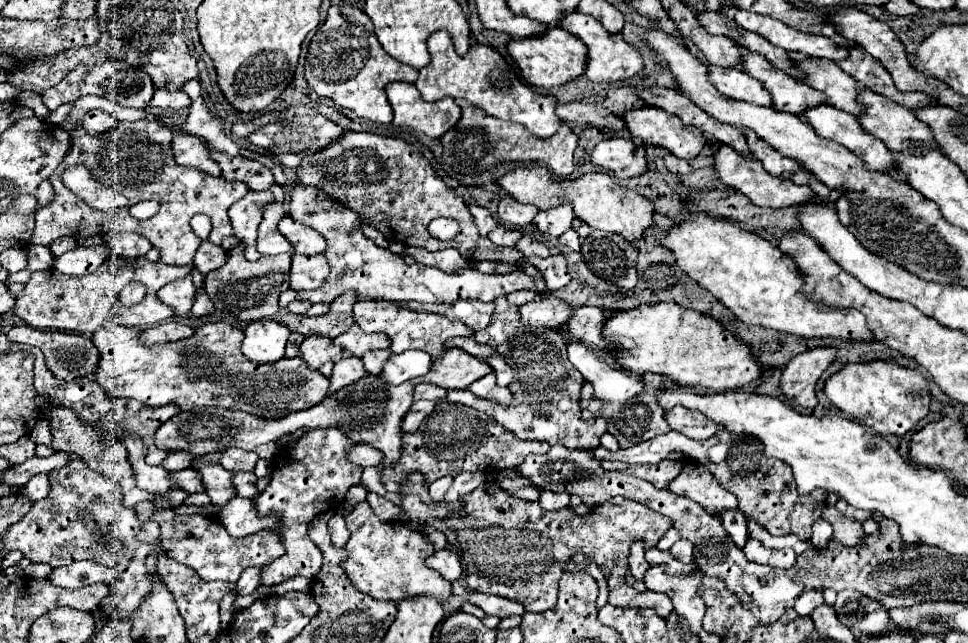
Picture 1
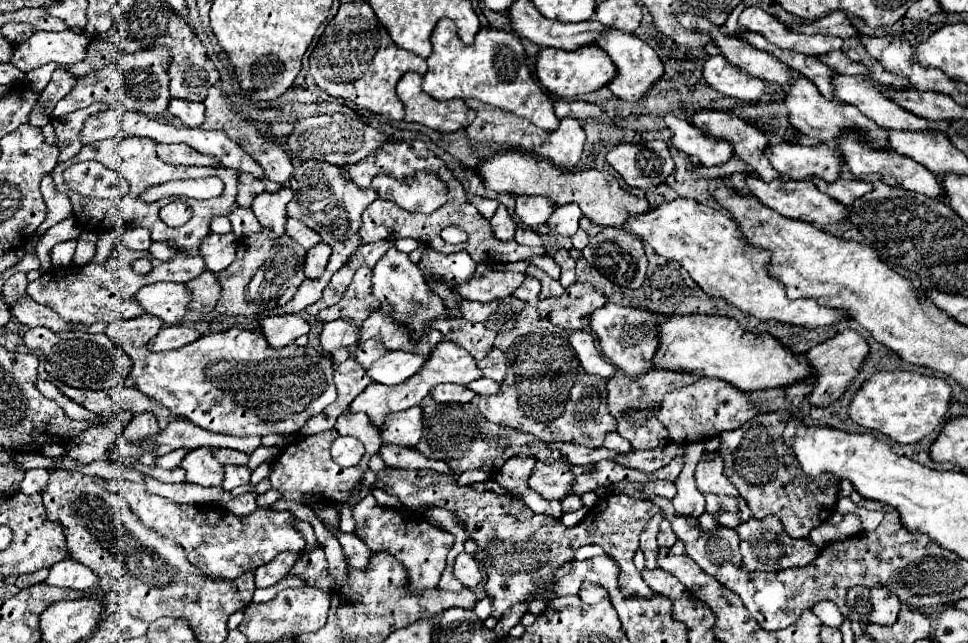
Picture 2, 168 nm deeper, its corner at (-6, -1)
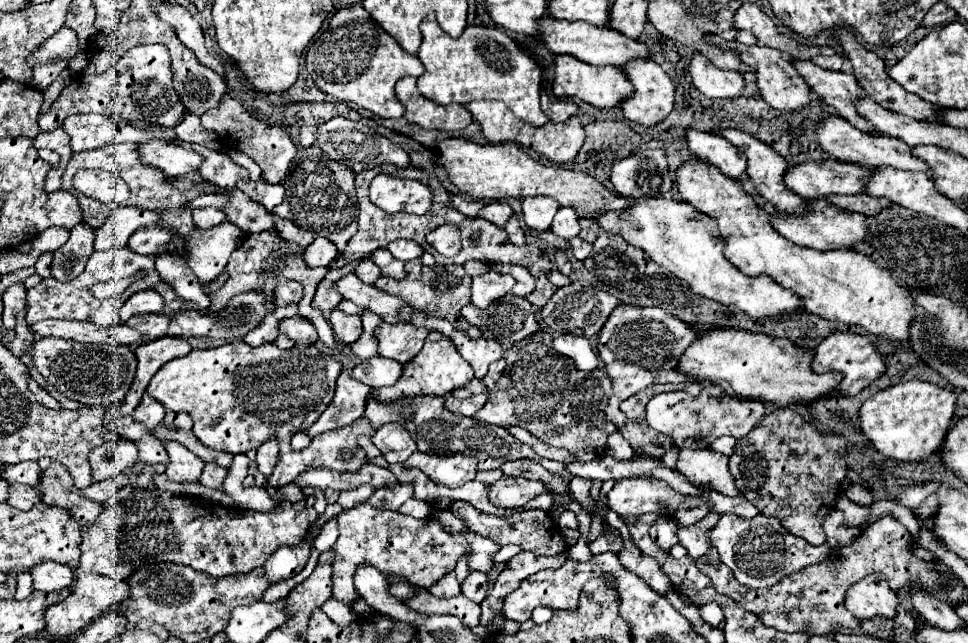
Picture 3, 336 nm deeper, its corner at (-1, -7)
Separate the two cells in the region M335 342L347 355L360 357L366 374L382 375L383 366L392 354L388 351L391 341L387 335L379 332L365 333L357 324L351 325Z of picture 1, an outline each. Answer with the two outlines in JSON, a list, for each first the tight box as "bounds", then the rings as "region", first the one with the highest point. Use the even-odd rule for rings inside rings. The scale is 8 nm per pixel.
[{"bounds":[335,324,391,357],"region":[[[354,324],[348,331],[339,335],[335,342],[345,350],[347,355],[361,357],[368,351],[389,350],[391,341],[383,333],[365,333],[359,325]]]},{"bounds":[360,350,391,375],"region":[[[376,350],[364,353],[360,359],[363,362],[366,374],[382,375],[383,366],[385,366],[391,354],[388,350]]]}]

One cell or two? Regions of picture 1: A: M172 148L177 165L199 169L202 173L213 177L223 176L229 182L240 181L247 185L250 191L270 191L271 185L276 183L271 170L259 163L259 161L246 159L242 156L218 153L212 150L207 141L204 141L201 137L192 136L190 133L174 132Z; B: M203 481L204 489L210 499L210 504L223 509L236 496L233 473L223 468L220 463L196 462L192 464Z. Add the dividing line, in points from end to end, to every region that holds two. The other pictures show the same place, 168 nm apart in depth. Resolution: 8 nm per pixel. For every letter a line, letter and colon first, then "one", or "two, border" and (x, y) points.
A: two, border (212, 150), (210, 156), (218, 164), (222, 175)
B: one

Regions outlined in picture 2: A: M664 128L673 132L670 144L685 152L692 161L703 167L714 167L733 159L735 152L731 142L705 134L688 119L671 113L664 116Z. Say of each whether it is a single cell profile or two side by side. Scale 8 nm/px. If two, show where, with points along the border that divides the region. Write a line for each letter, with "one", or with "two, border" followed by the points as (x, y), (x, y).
A: one

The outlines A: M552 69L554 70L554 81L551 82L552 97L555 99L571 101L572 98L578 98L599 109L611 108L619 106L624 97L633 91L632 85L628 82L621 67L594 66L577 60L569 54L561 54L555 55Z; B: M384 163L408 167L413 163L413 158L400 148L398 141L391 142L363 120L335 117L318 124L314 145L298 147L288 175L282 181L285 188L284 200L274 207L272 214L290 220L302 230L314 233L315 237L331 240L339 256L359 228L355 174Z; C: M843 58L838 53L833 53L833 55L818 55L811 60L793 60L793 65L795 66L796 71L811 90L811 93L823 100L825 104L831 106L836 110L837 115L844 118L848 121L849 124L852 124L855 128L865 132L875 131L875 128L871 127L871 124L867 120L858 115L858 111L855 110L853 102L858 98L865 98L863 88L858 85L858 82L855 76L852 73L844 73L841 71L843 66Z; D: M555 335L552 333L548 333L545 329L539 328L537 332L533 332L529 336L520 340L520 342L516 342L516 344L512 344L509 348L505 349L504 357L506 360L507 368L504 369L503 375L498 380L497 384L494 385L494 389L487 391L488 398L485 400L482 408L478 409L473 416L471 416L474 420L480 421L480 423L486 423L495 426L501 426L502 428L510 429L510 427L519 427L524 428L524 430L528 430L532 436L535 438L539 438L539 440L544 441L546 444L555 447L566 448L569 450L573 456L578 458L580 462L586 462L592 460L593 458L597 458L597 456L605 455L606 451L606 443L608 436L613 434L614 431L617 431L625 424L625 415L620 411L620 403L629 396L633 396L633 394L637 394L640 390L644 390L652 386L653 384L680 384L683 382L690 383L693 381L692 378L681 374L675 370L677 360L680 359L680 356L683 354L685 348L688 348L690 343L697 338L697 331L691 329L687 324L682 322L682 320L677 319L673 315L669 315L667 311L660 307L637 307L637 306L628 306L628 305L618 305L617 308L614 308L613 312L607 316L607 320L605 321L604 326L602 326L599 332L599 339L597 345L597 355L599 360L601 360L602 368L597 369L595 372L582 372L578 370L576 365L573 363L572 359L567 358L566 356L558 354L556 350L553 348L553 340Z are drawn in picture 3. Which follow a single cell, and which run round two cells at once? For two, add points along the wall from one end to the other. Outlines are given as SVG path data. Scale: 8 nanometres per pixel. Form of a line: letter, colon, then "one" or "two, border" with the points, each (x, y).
A: one
B: two, border (314, 145), (330, 159), (351, 169), (355, 173)
C: two, border (810, 60), (825, 69), (840, 71)
D: two, border (602, 367), (611, 385), (611, 393), (605, 405), (604, 413), (618, 429)

